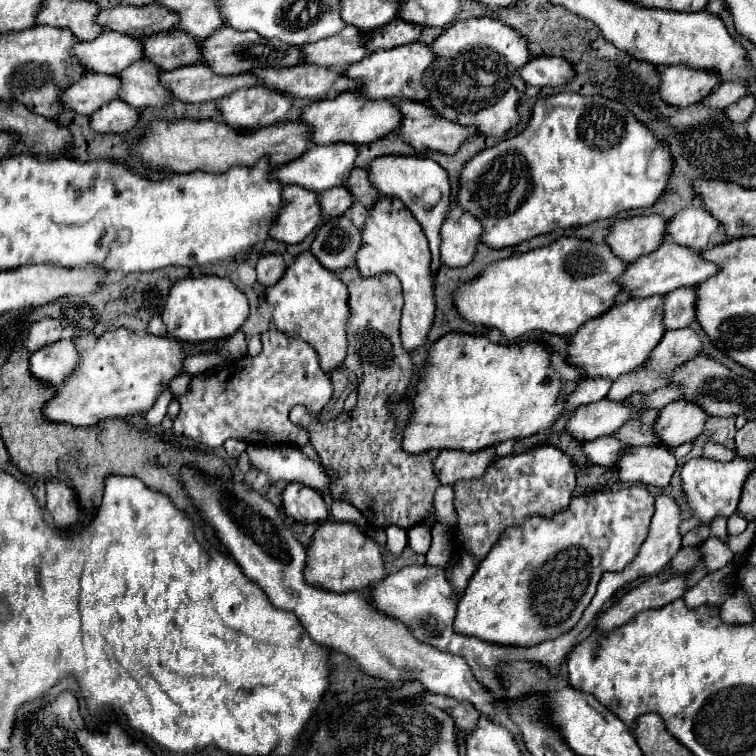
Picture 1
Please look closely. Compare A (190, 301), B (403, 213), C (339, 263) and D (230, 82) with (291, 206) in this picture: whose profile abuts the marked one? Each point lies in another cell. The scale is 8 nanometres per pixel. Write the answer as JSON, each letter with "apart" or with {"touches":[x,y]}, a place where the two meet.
{"A":"apart","B":"apart","C":{"touches":[317,228]},"D":"apart"}

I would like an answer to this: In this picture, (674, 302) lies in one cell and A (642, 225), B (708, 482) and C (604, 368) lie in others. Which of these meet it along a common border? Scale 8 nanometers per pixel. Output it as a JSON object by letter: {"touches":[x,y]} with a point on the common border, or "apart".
{"A":"apart","B":"apart","C":{"touches":[662,314]}}

